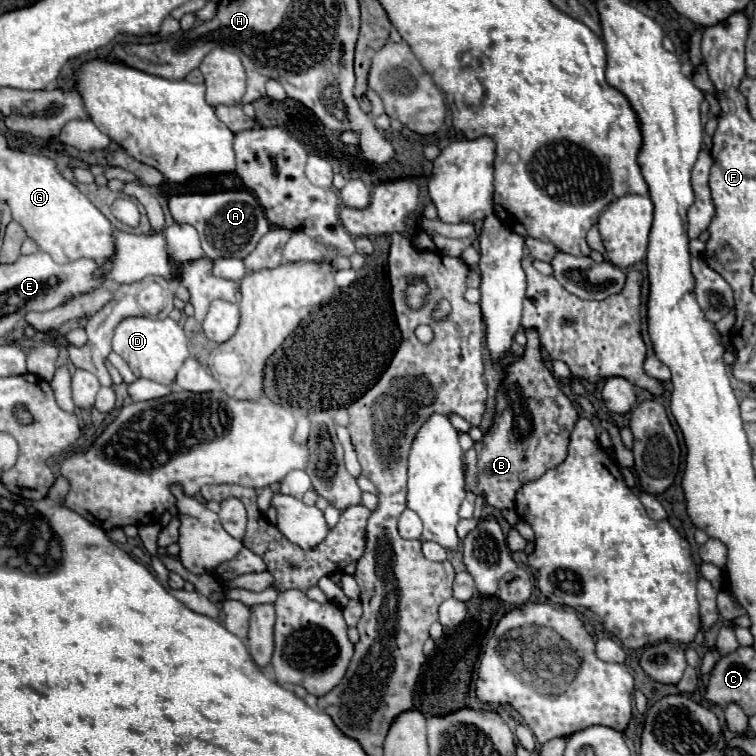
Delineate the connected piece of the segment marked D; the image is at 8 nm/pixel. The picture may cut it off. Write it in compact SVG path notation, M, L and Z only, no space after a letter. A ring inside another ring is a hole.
M131 316L121 320L113 336L113 352L117 352L137 378L147 378L159 384L173 384L175 374L189 356L189 340L185 330L171 318Z

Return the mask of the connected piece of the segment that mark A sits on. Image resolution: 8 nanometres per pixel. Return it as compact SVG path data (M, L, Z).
M229 190L215 194L177 194L169 196L169 210L175 222L193 224L201 236L201 246L207 256L217 258L245 258L253 252L263 234L271 230L269 220L259 200L249 190Z

